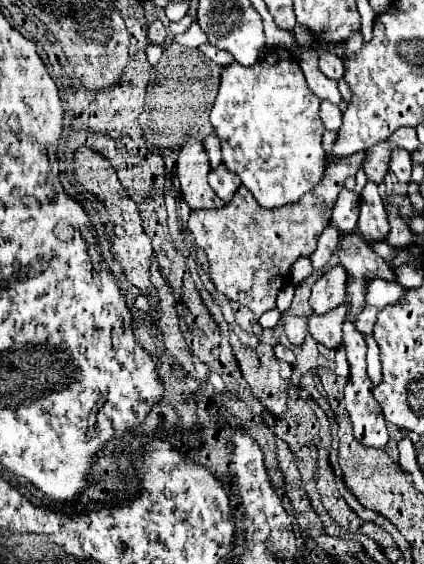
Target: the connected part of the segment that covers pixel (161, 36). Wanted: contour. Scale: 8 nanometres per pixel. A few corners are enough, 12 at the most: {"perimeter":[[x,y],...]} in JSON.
{"perimeter":[[162,21],[150,23],[148,39],[164,43],[166,27]]}

